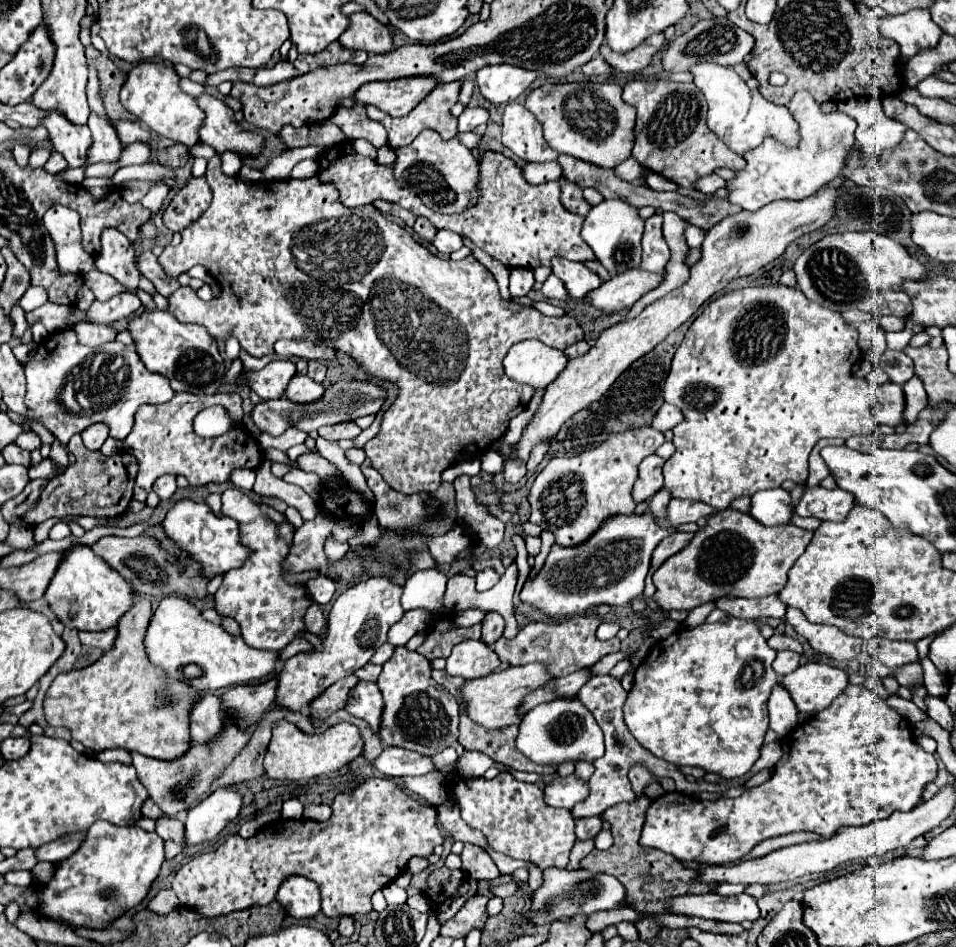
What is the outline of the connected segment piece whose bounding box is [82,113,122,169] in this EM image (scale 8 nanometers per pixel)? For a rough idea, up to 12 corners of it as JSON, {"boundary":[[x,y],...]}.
{"boundary":[[94,113],[88,119],[92,149],[82,169],[116,163],[122,143],[114,127]]}

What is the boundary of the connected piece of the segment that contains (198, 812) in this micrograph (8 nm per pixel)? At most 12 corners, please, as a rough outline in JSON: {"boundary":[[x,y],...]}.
{"boundary":[[224,787],[188,809],[184,847],[212,841],[242,797]]}

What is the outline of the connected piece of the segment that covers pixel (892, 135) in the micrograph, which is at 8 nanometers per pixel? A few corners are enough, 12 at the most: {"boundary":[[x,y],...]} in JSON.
{"boundary":[[874,97],[838,103],[856,119],[862,163],[904,137],[904,123],[884,115]]}

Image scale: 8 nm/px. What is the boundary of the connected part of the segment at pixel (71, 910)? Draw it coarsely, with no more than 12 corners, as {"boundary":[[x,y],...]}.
{"boundary":[[96,821],[38,887],[42,915],[106,927],[148,893],[156,833]]}

